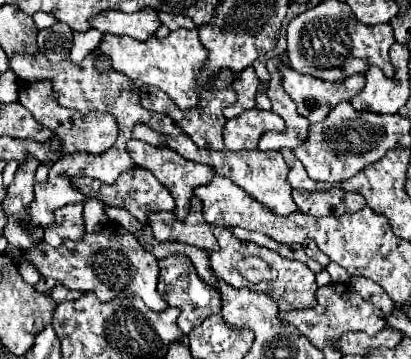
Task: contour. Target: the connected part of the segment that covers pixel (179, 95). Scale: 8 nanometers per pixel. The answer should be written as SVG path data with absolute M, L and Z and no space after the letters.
M173 30L163 40L149 38L147 42L139 42L129 36L105 34L103 42L99 44L99 50L107 56L115 70L127 74L137 86L161 88L165 94L169 94L171 100L177 102L181 110L189 110L199 104L199 92L203 90L203 86L195 86L197 74L207 64L209 54L199 42L197 30Z

